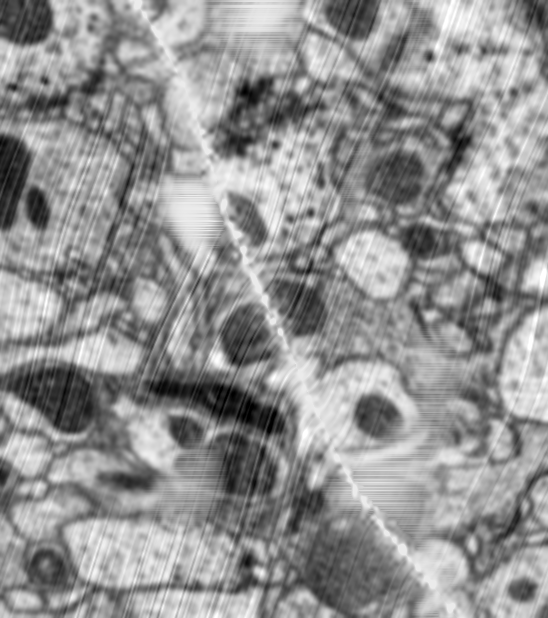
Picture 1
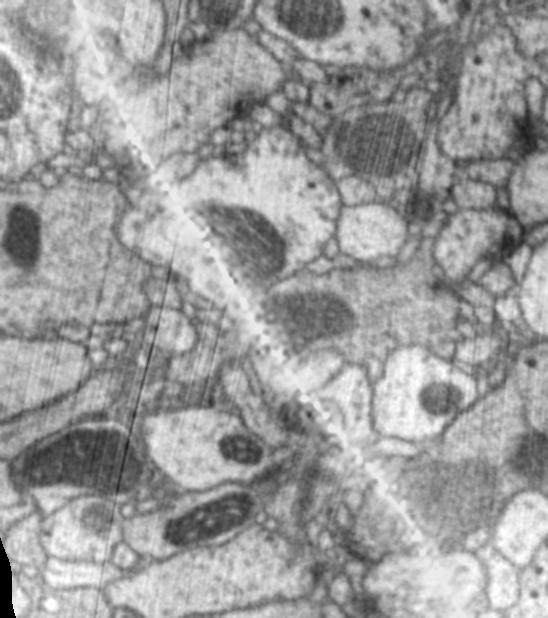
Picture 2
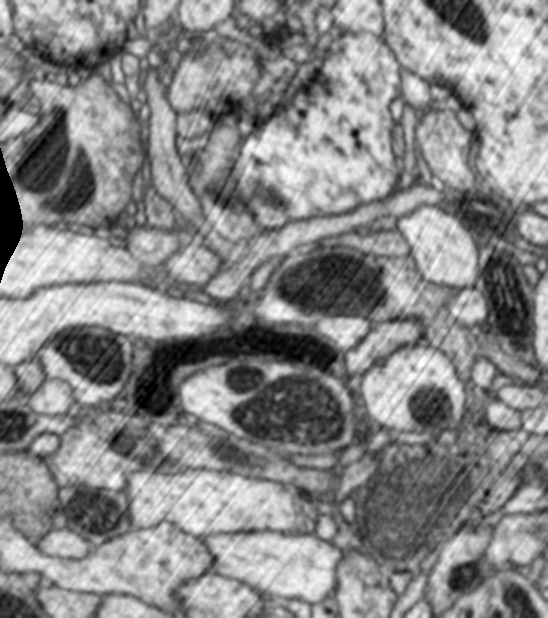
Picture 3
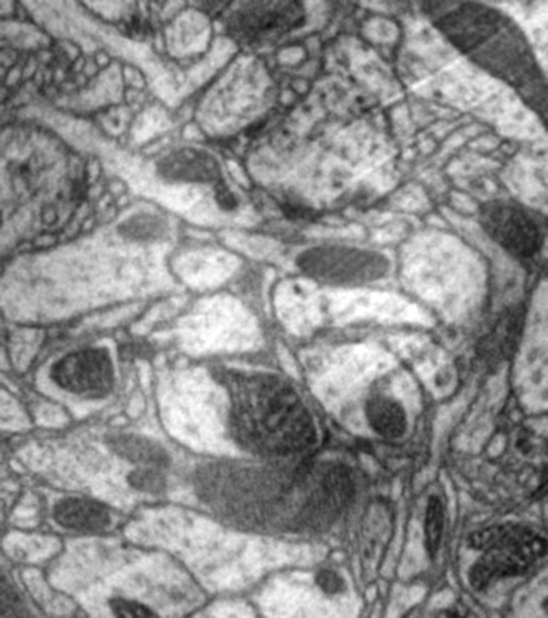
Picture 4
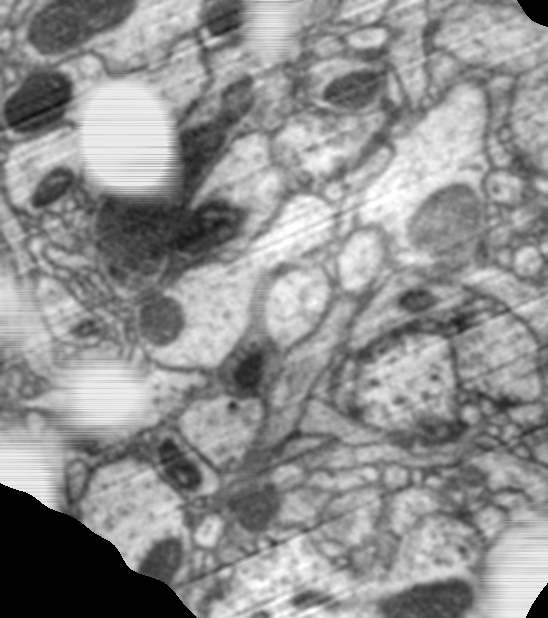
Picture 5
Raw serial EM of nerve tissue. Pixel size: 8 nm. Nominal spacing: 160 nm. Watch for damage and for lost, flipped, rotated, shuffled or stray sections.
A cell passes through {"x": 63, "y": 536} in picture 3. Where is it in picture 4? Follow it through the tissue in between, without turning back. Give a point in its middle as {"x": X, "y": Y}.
{"x": 30, "y": 548}

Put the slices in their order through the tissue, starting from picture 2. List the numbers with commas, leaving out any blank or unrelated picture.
2, 1, 3, 4, 5

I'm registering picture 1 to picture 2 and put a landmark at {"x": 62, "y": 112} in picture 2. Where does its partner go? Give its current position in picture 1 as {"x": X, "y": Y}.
{"x": 78, "y": 60}

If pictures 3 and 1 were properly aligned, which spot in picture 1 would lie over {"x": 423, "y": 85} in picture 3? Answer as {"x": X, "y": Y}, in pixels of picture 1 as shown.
{"x": 406, "y": 118}

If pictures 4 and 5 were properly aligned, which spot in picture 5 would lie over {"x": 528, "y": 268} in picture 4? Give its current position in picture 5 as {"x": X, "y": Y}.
{"x": 216, "y": 487}

